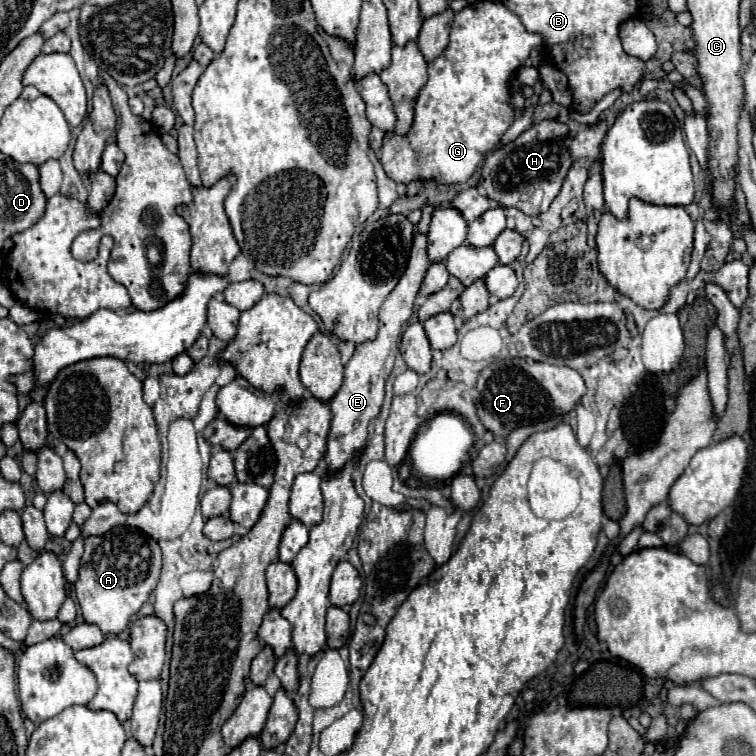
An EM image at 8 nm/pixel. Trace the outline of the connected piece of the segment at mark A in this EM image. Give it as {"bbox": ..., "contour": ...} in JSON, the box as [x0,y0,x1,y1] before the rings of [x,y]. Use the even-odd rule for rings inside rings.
{"bbox":[74,526,162,634],"contour":[[[116,526],[108,530],[102,538],[90,536],[84,546],[82,564],[74,590],[84,620],[88,624],[100,626],[104,634],[120,634],[130,624],[132,616],[140,610],[140,606],[148,600],[150,592],[156,588],[160,580],[162,572],[160,546],[148,536],[138,536],[134,530],[138,528]],[[130,532],[136,536],[136,540],[132,542],[130,538],[126,538],[126,534]]]}

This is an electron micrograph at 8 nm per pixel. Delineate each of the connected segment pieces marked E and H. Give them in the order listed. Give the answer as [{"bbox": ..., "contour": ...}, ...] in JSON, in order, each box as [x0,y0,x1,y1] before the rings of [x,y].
[{"bbox":[324,232,432,476],"contour":[[[414,232],[406,272],[402,274],[400,282],[396,284],[396,288],[386,298],[384,306],[380,308],[376,338],[372,342],[358,346],[352,360],[344,366],[344,384],[330,402],[332,424],[330,424],[330,434],[328,434],[328,450],[324,456],[324,462],[326,462],[324,474],[328,474],[328,476],[340,472],[350,460],[354,460],[364,450],[364,446],[368,442],[370,422],[372,422],[372,418],[378,418],[378,414],[380,414],[382,400],[384,400],[384,382],[390,376],[392,366],[394,366],[400,330],[412,314],[414,300],[418,296],[422,278],[424,278],[428,266],[432,264],[426,256],[426,244],[428,244],[428,236],[422,232]]]},{"bbox":[480,120,572,216],"contour":[[[544,120],[532,128],[528,128],[524,134],[516,138],[516,142],[510,142],[502,148],[496,148],[486,156],[486,162],[482,166],[480,176],[480,192],[488,196],[496,206],[502,208],[518,208],[526,216],[536,216],[540,212],[546,212],[550,202],[558,196],[562,182],[572,166],[568,146],[568,126]]]}]

